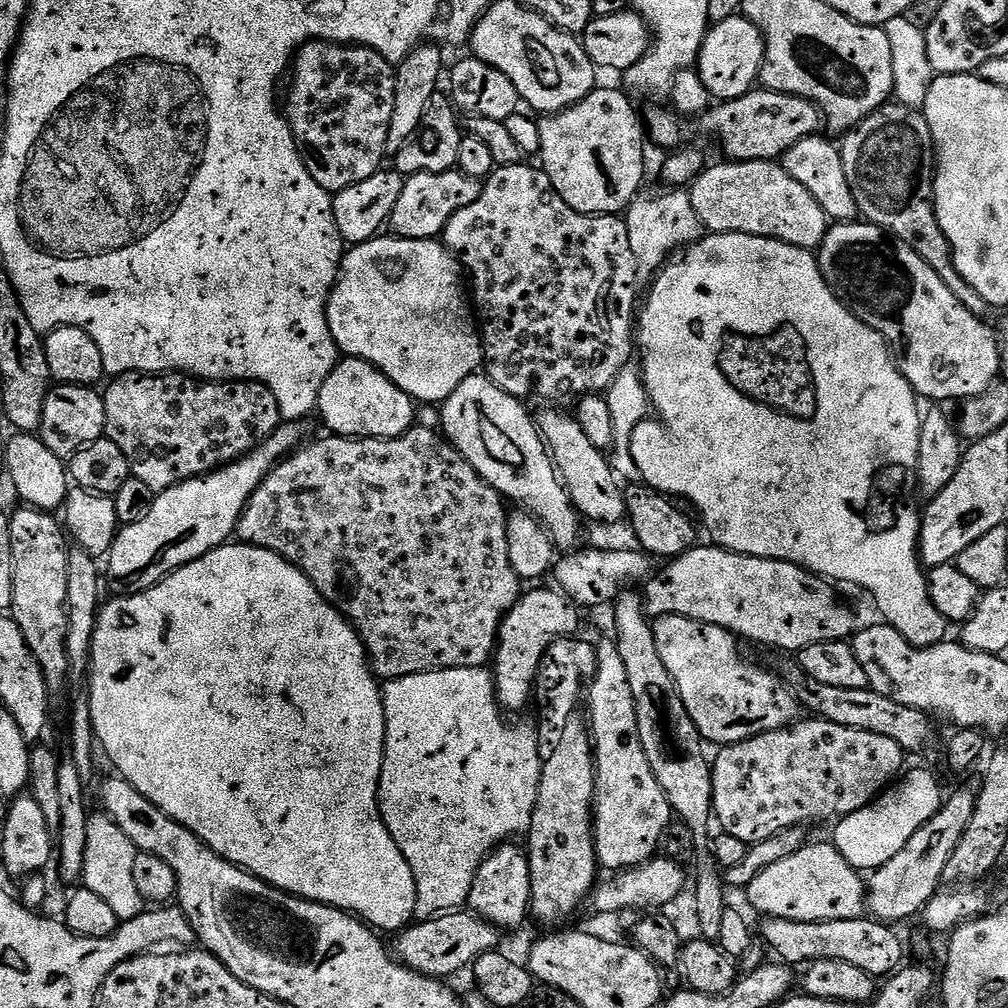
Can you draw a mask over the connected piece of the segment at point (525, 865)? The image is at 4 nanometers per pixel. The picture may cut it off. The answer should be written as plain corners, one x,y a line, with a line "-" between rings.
505,842
482,862
468,895
467,907
481,919
499,930
516,928
530,916
532,891
530,890
530,862
528,853
516,842

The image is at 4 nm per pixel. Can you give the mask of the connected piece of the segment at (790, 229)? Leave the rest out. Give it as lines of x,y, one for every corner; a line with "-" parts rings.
733,160
723,163
713,163
705,168
698,179
690,185
692,205
709,233
737,232
738,234
781,240
790,246
799,248
819,249
820,243
824,241
824,236
830,227
829,218
822,210
822,206
818,206
818,202
814,202
814,194
810,194
810,190
806,190
806,186
802,186
802,182
790,178
783,163
770,160

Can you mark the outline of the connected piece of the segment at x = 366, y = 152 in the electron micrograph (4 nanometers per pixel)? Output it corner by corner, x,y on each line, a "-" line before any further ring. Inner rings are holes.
310,40
295,53
295,68
286,115
314,182
335,194
381,171
396,94
393,65
372,48

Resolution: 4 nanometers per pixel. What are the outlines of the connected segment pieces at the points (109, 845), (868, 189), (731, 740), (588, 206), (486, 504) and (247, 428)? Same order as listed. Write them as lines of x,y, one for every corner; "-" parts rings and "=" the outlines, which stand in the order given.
107,814
89,815
86,822
86,862
84,863
83,887
88,888
98,898
102,898
114,910
121,922
138,918
146,910
146,901
138,894
134,883
134,858
137,850
134,842
122,834
122,830
=
888,106
879,112
872,112
843,137
845,140
840,148
840,157
846,166
846,182
850,182
850,194
854,194
857,213
867,223
876,224
889,236
906,242
926,262
926,266
930,266
930,270
934,270
934,274
938,274
938,278
942,278
942,282
950,286
954,298
958,298
958,302
962,302
966,310
970,310
975,316
987,317
990,305
968,285
962,274
958,274
954,266
952,247
936,217
934,149
930,126
919,111
905,110
900,106
892,107
=
657,616
652,629
654,642
658,642
658,655
666,670
670,670
670,678
674,678
694,726
709,745
737,744
763,732
784,728
801,715
802,705
796,699
796,693
777,673
775,676
770,669
759,668
754,661
747,660
740,649
741,641
726,629
681,616
=
597,86
571,108
545,115
539,126
539,163
571,208
588,216
606,216
623,213
637,199
644,180
646,124
618,89
=
413,426
394,440
328,434
325,435
325,440
316,440
313,444
305,443
291,456
284,457
256,487
254,494
248,499
248,505
244,507
244,513
240,515
235,530
235,535
243,543
265,548
286,558
295,568
302,570
306,578
310,578
317,590
356,629
364,648
368,651
373,672
384,682
406,678
410,674
441,672
447,668
485,667
493,659
496,651
504,615
520,601
522,595
522,581
517,576
514,566
510,566
510,512
509,509
504,509
505,497
488,487
486,481
476,473
474,466
466,462
461,452
452,447
439,431
436,432
=
127,372
115,377
111,383
102,392
106,406
104,430
107,439
112,440
122,454
126,454
132,476
146,482
146,486
158,494
240,460
275,434
282,423
274,394
267,384
259,384
257,380
205,382
183,372

